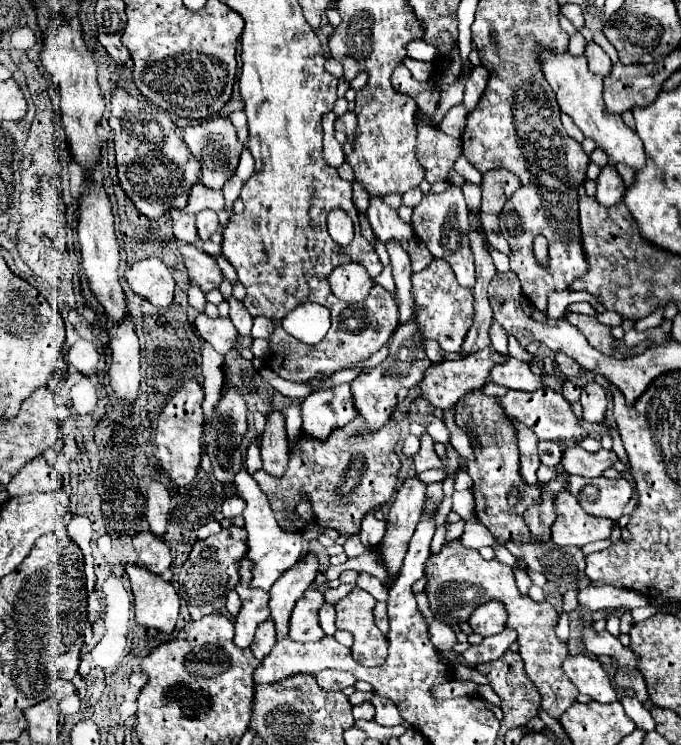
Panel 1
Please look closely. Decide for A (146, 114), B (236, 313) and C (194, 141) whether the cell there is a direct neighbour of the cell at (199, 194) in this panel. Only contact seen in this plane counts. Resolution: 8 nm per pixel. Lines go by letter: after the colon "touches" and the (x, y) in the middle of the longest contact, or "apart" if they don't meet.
A: touches (189, 193)
B: apart
C: touches (208, 187)

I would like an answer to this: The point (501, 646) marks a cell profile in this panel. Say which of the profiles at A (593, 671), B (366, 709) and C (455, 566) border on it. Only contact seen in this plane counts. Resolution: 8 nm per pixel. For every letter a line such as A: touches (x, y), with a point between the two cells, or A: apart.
A: apart
B: apart
C: touches (514, 630)

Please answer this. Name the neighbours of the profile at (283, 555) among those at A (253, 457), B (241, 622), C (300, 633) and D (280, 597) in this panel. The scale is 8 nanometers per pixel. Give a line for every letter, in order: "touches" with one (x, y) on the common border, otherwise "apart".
A: touches (247, 472)
B: touches (251, 576)
C: apart
D: touches (284, 571)

